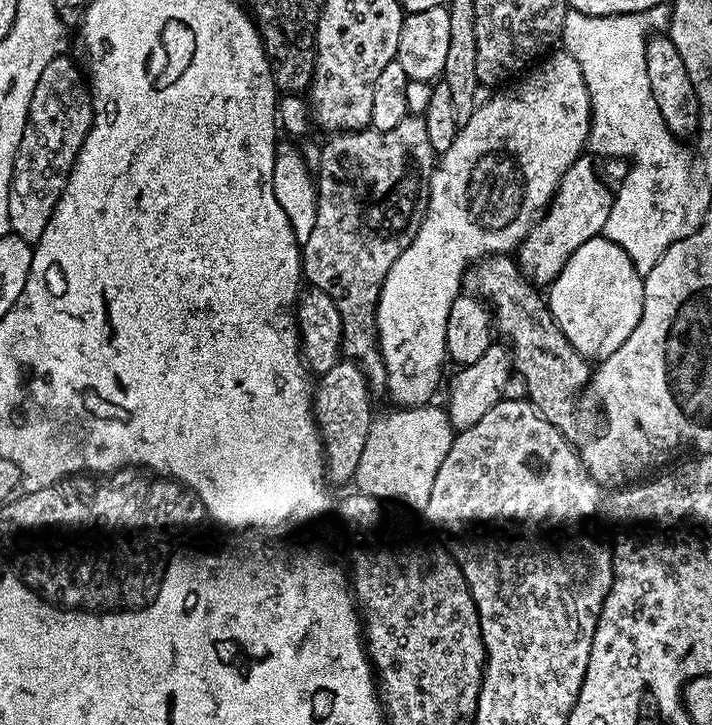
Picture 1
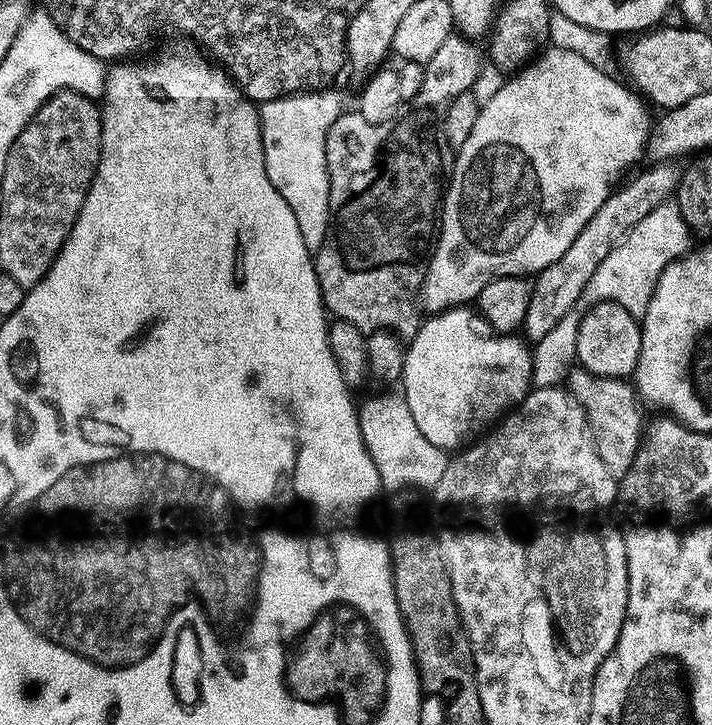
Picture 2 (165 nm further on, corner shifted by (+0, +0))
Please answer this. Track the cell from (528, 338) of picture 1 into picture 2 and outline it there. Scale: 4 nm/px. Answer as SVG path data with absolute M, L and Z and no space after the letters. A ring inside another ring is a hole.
M576 366L567 373L566 387L574 399L580 403L584 417L596 443L602 462L606 462L609 474L619 478L630 470L636 453L642 447L642 424L640 428L640 408L642 401L633 385L627 379L618 377L596 376L581 366Z

